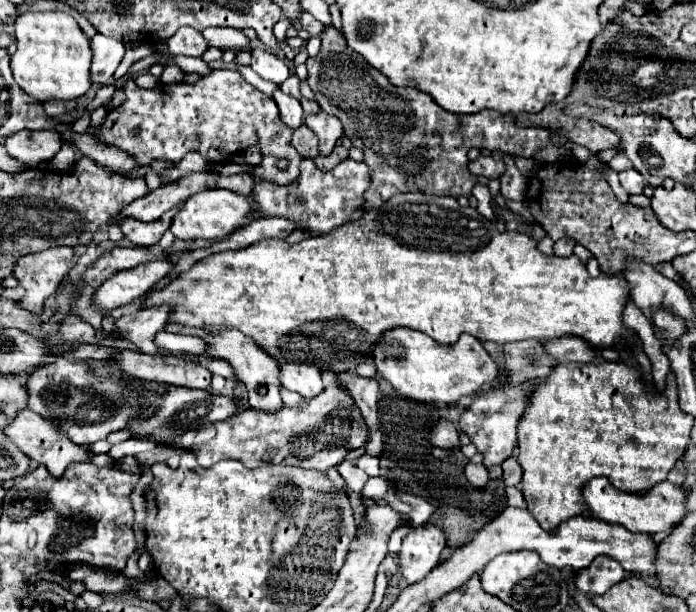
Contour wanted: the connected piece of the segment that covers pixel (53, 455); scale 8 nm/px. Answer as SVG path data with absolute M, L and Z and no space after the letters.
M26 408L26 410L20 410L20 412L16 414L16 418L10 420L10 422L6 424L6 428L2 430L2 434L4 434L10 442L14 442L26 456L30 456L30 458L34 458L36 462L44 464L54 478L62 476L68 464L72 464L72 462L86 462L86 460L88 460L88 446L86 446L86 450L84 450L82 446L74 444L70 438L62 436L48 420L44 420L40 414L28 410L28 408Z

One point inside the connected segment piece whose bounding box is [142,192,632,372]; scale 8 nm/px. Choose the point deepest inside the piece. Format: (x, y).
(423, 262)

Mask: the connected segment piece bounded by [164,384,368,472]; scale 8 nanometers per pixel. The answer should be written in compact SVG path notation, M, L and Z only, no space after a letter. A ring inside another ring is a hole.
M342 384L326 388L314 400L304 400L298 408L284 406L278 414L266 414L250 408L230 416L224 422L208 426L208 430L208 436L202 440L198 440L196 432L188 432L164 442L196 450L202 466L214 466L220 460L240 460L248 468L258 468L264 462L274 462L314 468L320 472L340 464L350 450L360 448L368 442L364 418L360 416L354 398Z

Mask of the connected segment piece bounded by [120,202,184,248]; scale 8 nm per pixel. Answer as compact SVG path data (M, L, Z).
M181 202L178 206L174 207L174 210L166 212L160 220L154 220L154 222L134 222L134 218L126 218L126 222L122 222L120 230L124 232L124 236L134 244L134 246L144 246L144 248L150 248L154 244L158 244L158 240L162 238L162 234L168 230L170 222L172 222L172 216L176 214L176 210L182 208Z

